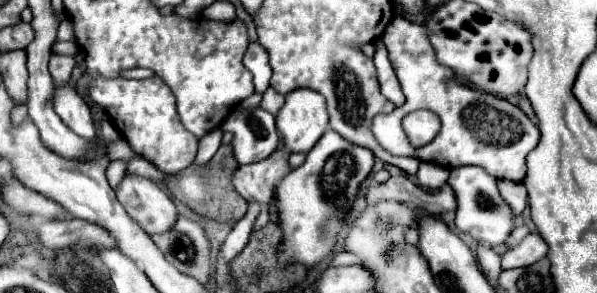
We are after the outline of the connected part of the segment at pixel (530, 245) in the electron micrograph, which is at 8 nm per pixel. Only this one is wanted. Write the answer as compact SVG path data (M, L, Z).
M528 234L520 244L510 248L502 256L502 268L510 270L510 268L532 266L534 262L542 260L546 254L548 254L548 244L542 240L542 236L540 234Z

